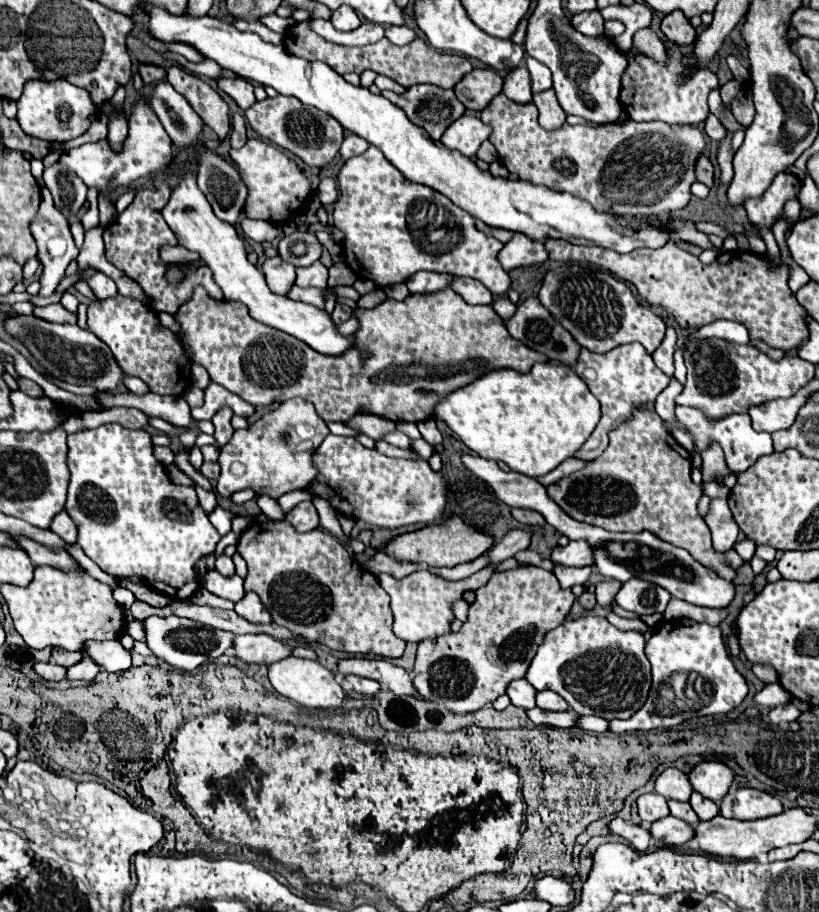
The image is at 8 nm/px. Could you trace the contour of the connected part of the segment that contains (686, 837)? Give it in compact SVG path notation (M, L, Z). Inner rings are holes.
M665 816L663 820L657 820L651 826L651 836L655 840L661 840L663 844L681 846L681 844L689 842L695 836L695 828L691 824L687 824L685 820L679 820L679 818L673 818L673 816Z

